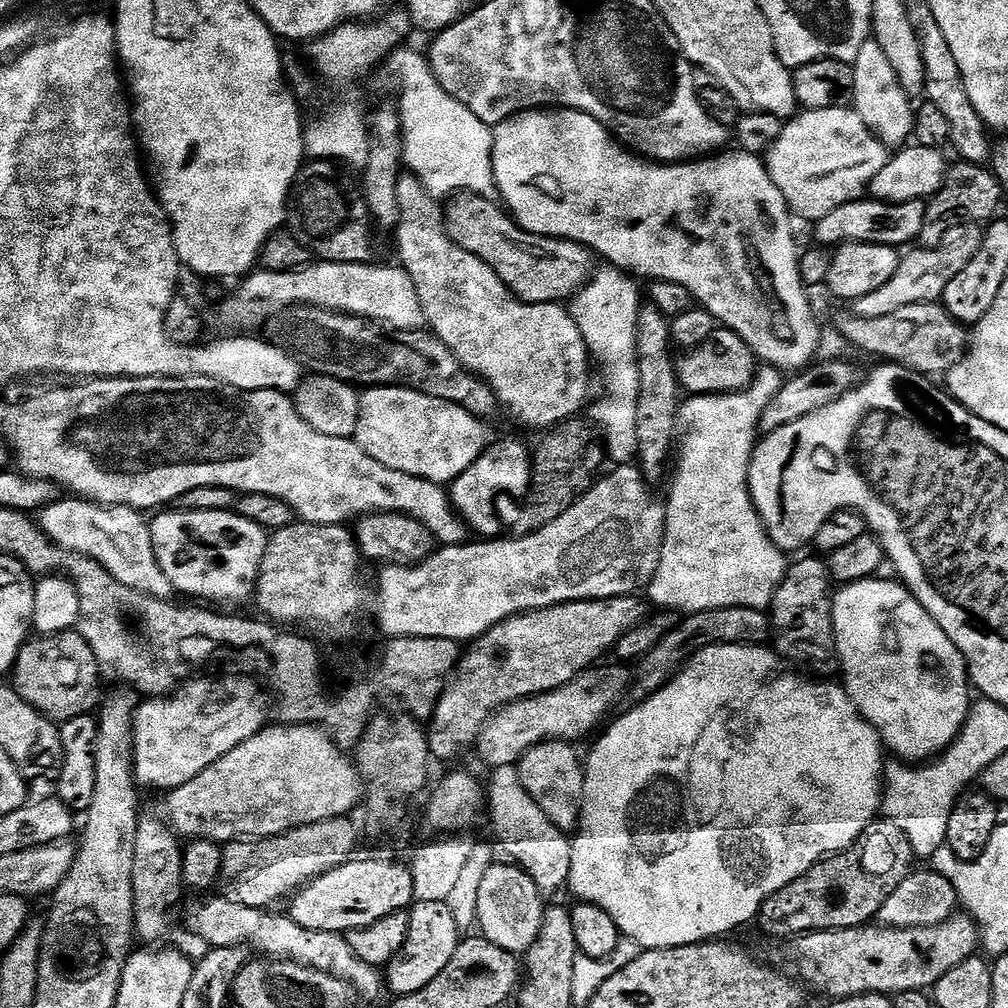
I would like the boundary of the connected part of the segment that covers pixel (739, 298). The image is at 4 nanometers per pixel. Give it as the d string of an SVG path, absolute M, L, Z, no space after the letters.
M555 106L547 110L519 112L492 128L492 169L496 179L496 191L503 207L520 227L539 236L557 236L560 240L585 244L599 259L600 256L604 259L601 261L607 262L613 268L622 268L633 277L648 276L649 281L669 280L684 286L692 295L693 301L698 302L699 307L708 311L723 327L738 334L738 338L746 342L746 346L750 346L757 361L779 368L781 373L796 374L817 359L821 349L822 328L821 325L816 325L816 316L812 313L812 304L808 301L808 292L799 274L800 256L798 249L796 250L796 236L792 233L793 217L778 186L774 186L765 161L749 152L728 151L724 150L707 158L697 158L691 162L645 162L615 139L612 133L607 132L597 120L590 118L590 114Z

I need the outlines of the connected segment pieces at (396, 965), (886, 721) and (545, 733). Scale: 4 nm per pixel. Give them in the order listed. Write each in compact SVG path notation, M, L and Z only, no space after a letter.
M416 902L408 912L410 930L406 934L406 942L402 942L402 950L394 954L394 958L386 965L386 988L393 997L414 994L414 990L422 990L432 979L438 978L446 966L450 966L450 958L454 958L454 950L458 950L462 939L462 929L454 922L454 908L448 902Z
M880 579L845 584L832 597L838 668L844 671L842 683L849 698L859 710L860 717L878 733L881 745L893 757L905 762L927 762L952 743L966 722L970 707L968 663L954 642L950 642L942 626L930 618L903 583Z
M604 666L590 667L546 694L508 704L493 714L474 745L475 751L480 751L481 758L488 763L487 767L494 769L519 765L523 756L534 746L550 740L577 742L583 736L590 735L596 727L599 729L609 719L608 711L619 702L620 695L623 692L625 695L630 688L630 672L624 669L627 667L600 667Z

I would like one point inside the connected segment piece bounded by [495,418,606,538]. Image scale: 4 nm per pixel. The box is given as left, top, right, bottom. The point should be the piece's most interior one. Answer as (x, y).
(566, 463)

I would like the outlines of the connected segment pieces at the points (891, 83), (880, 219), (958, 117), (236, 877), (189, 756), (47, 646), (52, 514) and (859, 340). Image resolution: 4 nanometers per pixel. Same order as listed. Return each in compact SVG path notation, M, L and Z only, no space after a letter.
M868 39L862 50L858 50L858 58L852 64L852 73L854 74L852 104L862 122L866 122L866 126L883 144L907 145L914 126L914 104L906 94L906 90L902 90L898 74L894 74L886 54L882 54L882 46L878 46L876 40Z
M861 198L852 200L846 206L838 206L838 210L830 210L826 218L815 221L817 245L820 246L839 246L842 244L885 244L891 248L899 249L900 244L908 244L911 240L916 240L920 236L920 231L926 228L924 219L928 213L928 205L925 201L915 200L914 202L882 202L871 198Z
M926 2L909 3L908 17L920 39L922 62L926 66L923 95L927 103L938 106L938 110L942 110L942 114L947 119L947 124L950 126L950 138L948 139L950 148L960 155L957 157L961 161L987 165L994 148L991 143L988 145L989 133L986 131L984 119L974 110L970 102L970 94L966 94L966 86L962 82L962 70L958 70L958 62L954 59L954 54L950 54L950 45L946 43L938 22L934 22L934 14L930 14L930 6Z
M348 816L330 818L322 822L292 828L280 836L241 838L223 845L224 857L218 881L225 900L251 908L271 909L280 899L291 897L308 881L346 864L353 859L360 832Z
M248 676L189 678L170 696L148 698L132 721L132 766L141 789L171 790L198 778L218 758L269 723L268 696Z
M76 630L53 636L33 635L22 646L16 665L12 667L10 673L11 687L16 689L17 694L34 710L53 722L63 722L95 713L102 703L100 680L102 681L102 673L99 662L94 658L94 650L90 650L86 638L82 638Z
M61 498L57 504L51 504L49 508L43 509L39 513L38 523L40 529L55 544L71 552L82 554L86 558L94 558L94 562L98 562L111 576L118 578L118 582L122 582L122 586L130 586L130 590L150 594L159 600L172 600L174 589L154 554L154 542L152 541L152 529L149 521L143 520L140 516L143 515L135 508L110 508L94 504L91 500Z
M940 302L902 306L902 310L894 310L879 318L862 318L846 312L837 316L834 326L843 334L847 345L878 356L877 359L921 372L929 378L936 378L939 372L940 375L948 373L964 355L970 343L969 329L959 324Z

